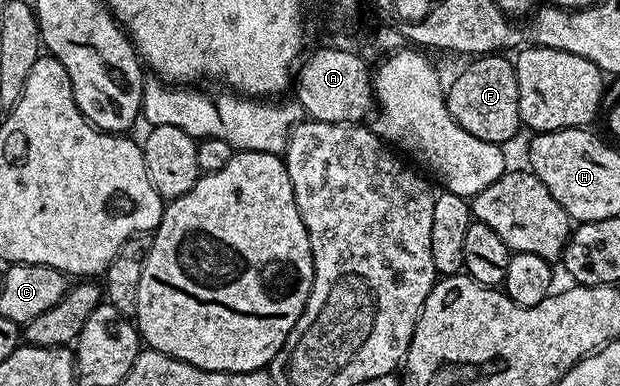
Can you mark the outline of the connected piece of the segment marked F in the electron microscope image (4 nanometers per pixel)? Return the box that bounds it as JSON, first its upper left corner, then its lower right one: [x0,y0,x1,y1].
[445,53,522,145]

